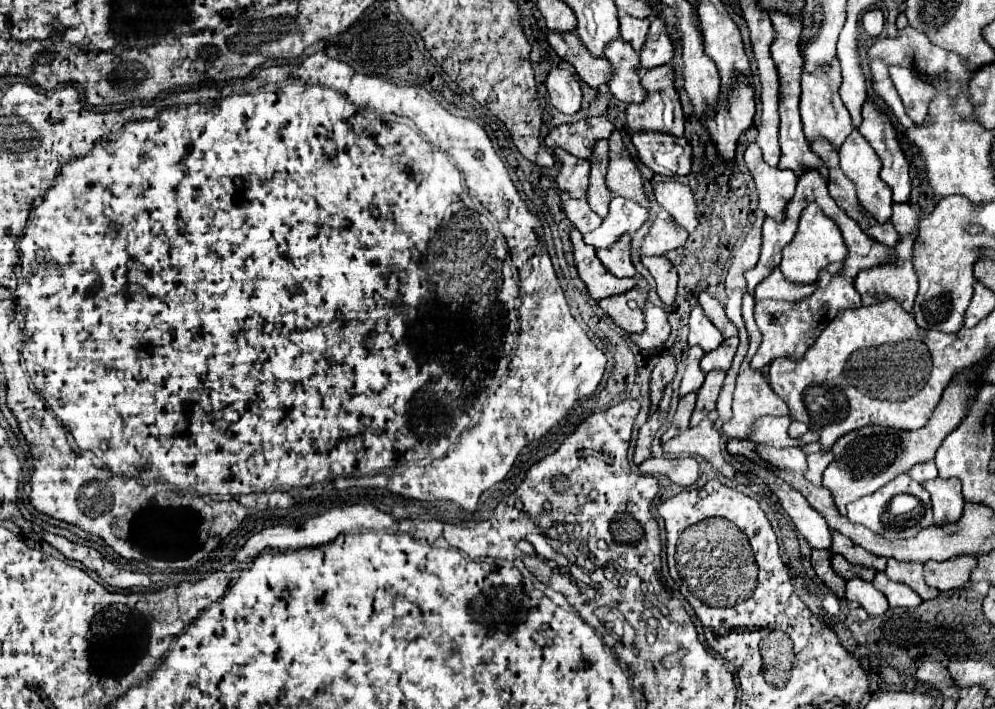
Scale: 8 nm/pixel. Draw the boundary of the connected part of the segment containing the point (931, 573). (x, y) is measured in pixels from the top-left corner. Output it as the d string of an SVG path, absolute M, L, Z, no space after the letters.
M971 555L943 561L943 563L929 561L925 563L925 581L927 585L939 591L959 589L969 581L975 567L977 567L977 557L971 557Z

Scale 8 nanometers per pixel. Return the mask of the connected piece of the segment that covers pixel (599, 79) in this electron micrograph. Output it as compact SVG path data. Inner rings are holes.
M549 31L547 33L547 41L549 45L555 49L555 53L569 61L577 75L589 85L589 87L599 87L603 83L607 83L607 75L611 73L611 65L605 57L593 57L585 45L581 43L579 37L575 37L575 33L557 33L557 31Z

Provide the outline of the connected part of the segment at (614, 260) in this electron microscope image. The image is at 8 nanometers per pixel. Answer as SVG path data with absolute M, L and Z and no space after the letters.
M621 235L615 245L611 245L609 249L597 249L597 257L601 259L601 263L605 265L605 269L609 273L615 273L615 277L635 277L637 271L631 263L631 237L629 235Z

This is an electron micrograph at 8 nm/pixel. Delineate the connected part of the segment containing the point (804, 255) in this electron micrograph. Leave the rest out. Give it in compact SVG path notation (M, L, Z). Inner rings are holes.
M809 203L801 213L799 227L793 241L783 249L783 259L781 259L779 269L783 277L787 277L793 283L815 283L817 273L821 269L825 269L829 263L843 261L845 257L847 257L847 245L841 237L839 227L835 225L835 221L825 217L823 211L815 203Z

